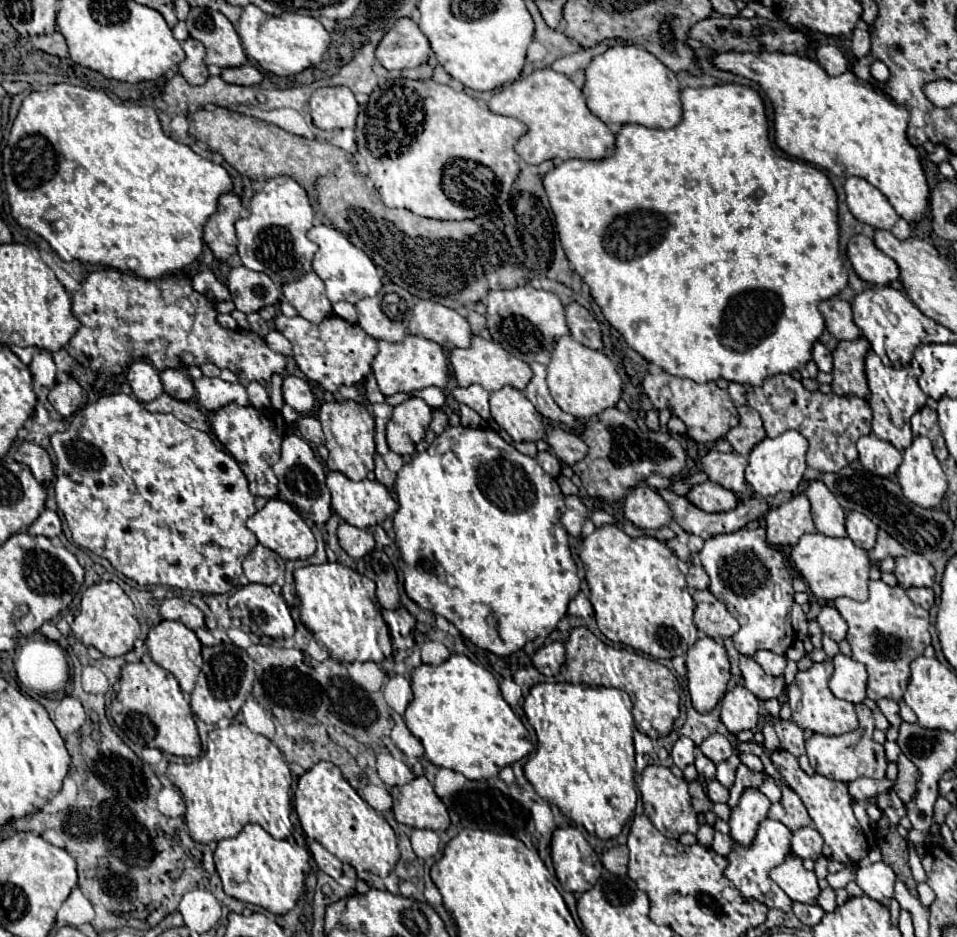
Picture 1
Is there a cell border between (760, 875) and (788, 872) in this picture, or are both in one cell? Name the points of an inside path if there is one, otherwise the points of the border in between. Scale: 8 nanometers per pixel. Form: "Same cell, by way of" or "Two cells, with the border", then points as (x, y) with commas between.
Two cells, with the border (791, 853), (783, 864), (775, 867), (770, 872), (770, 878), (790, 897), (793, 903)

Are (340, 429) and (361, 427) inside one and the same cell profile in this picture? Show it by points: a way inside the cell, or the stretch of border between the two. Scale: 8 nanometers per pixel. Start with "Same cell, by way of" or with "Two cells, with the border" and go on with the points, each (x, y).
Same cell, by way of (360, 424)

